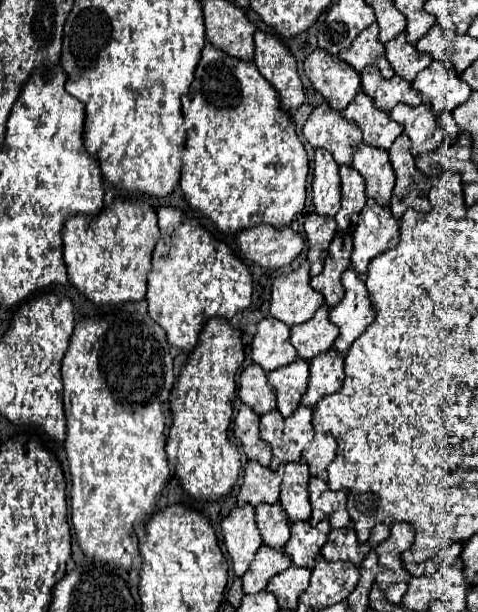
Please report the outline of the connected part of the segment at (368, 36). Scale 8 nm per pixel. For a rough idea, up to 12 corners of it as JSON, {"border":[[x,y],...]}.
{"border":[[369,25],[339,53],[355,71],[365,65],[379,67],[393,77],[379,25]]}

